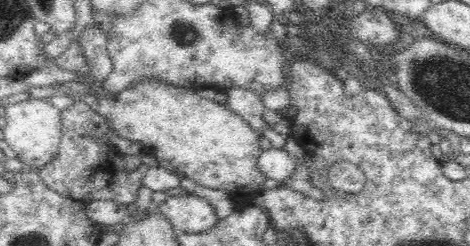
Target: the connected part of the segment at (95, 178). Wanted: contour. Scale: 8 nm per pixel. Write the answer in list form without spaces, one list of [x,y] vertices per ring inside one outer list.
[[[81,97],[80,100],[76,100],[71,106],[61,111],[60,123],[61,140],[58,155],[56,155],[56,159],[52,159],[48,165],[44,165],[40,171],[37,171],[43,183],[59,195],[79,202],[87,203],[87,198],[90,198],[90,202],[114,201],[129,207],[133,206],[138,198],[139,189],[143,187],[142,181],[148,172],[148,166],[142,164],[131,173],[125,170],[126,155],[120,153],[119,149],[108,141],[107,133],[112,128],[112,123],[110,121],[106,123],[105,116],[94,112],[85,98]]]

